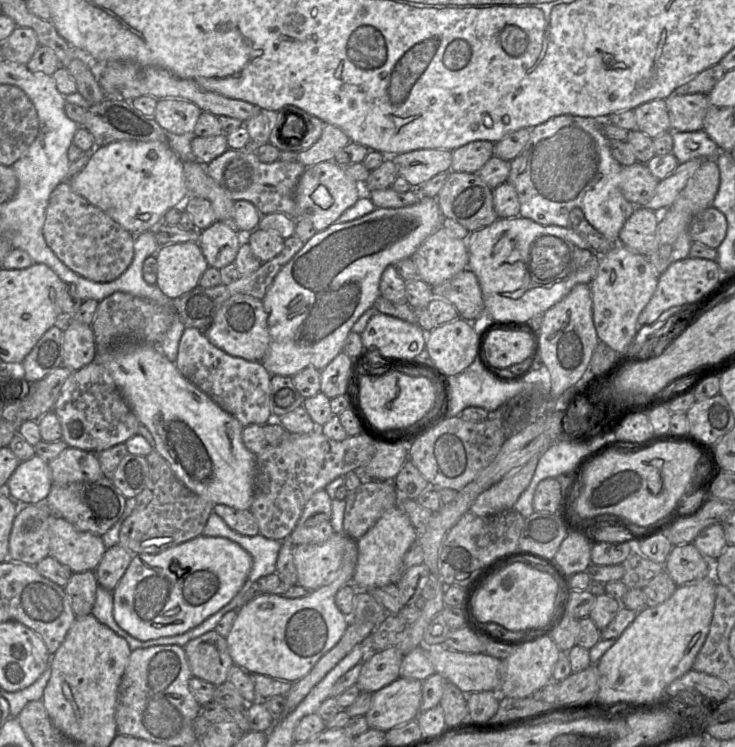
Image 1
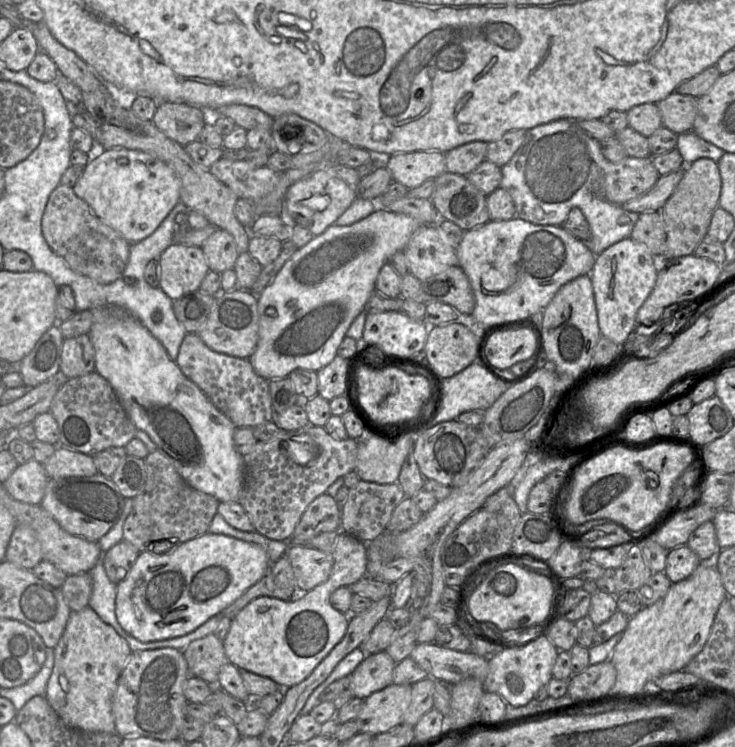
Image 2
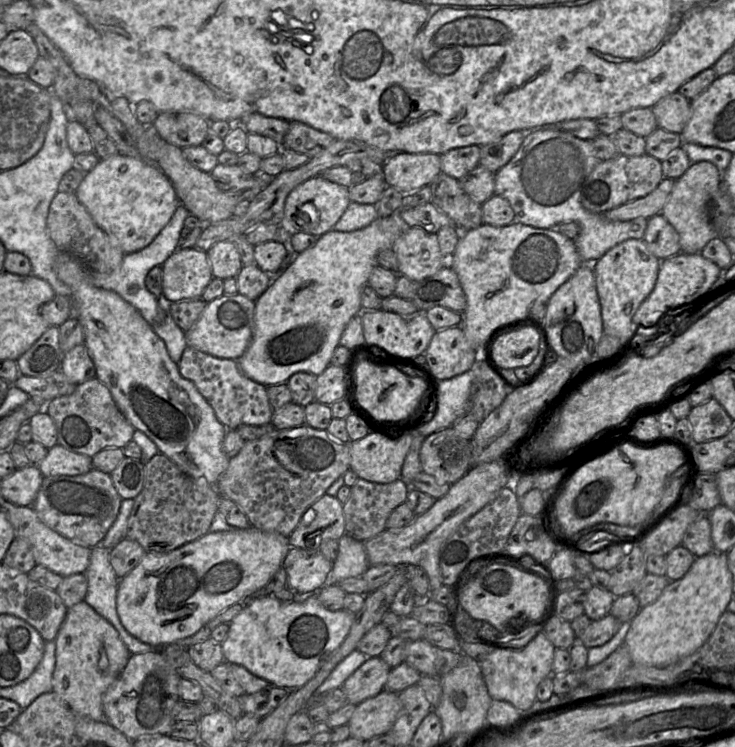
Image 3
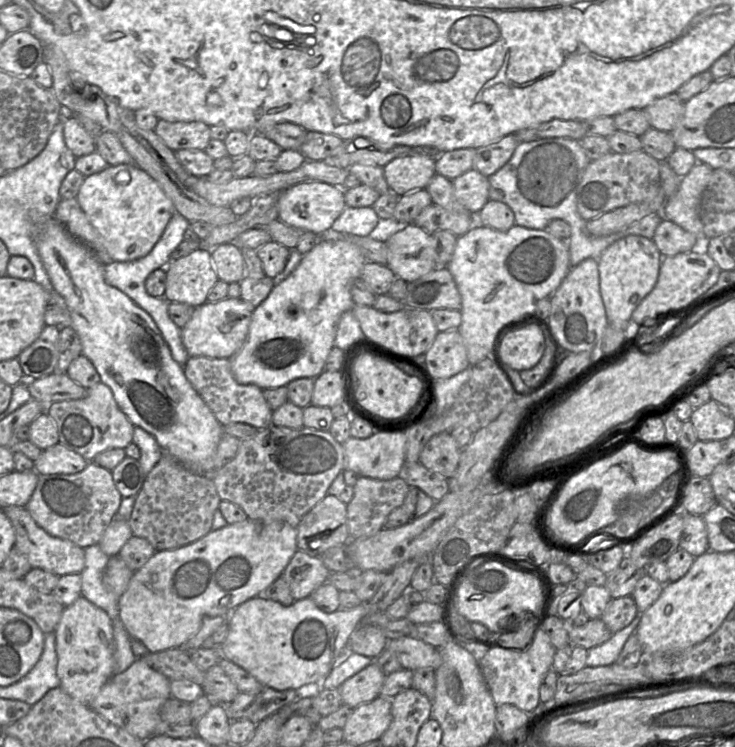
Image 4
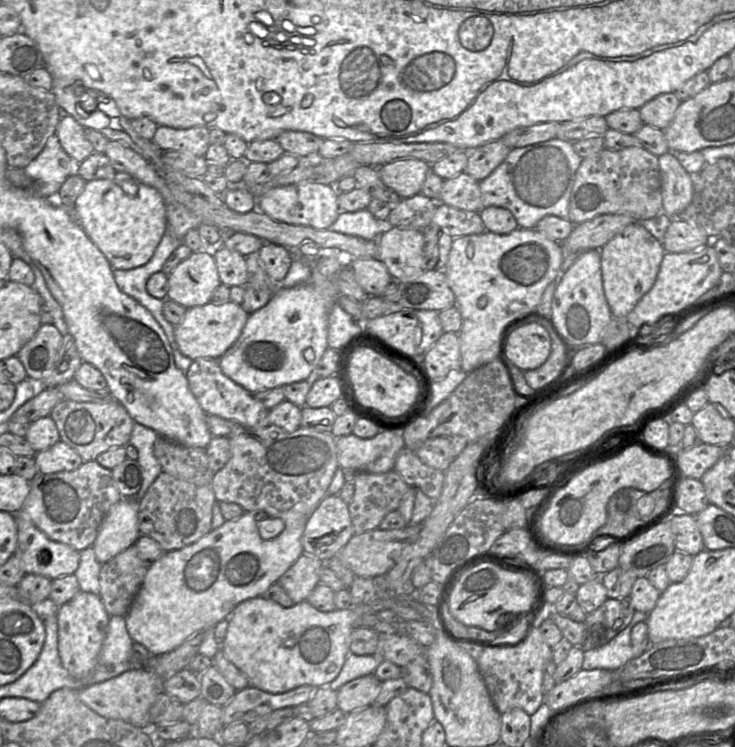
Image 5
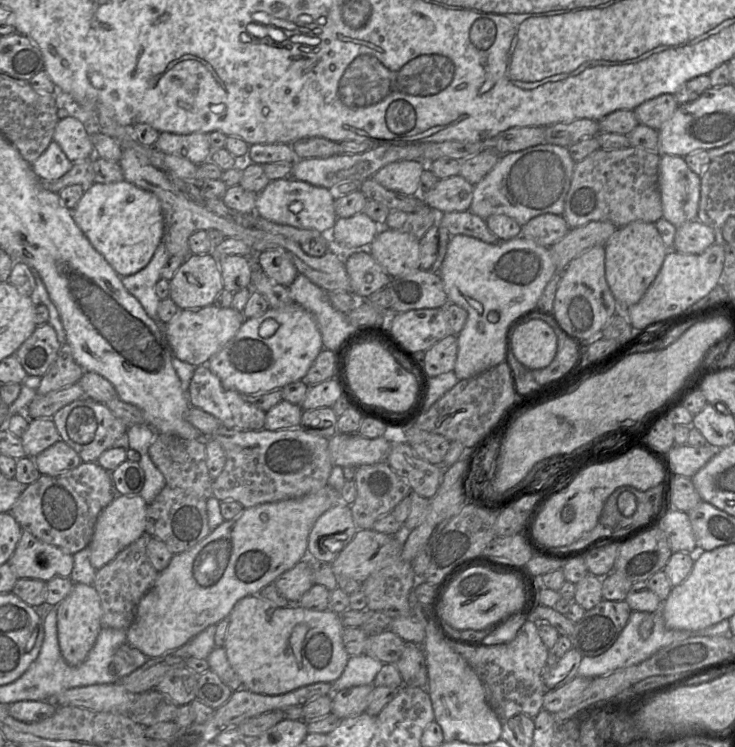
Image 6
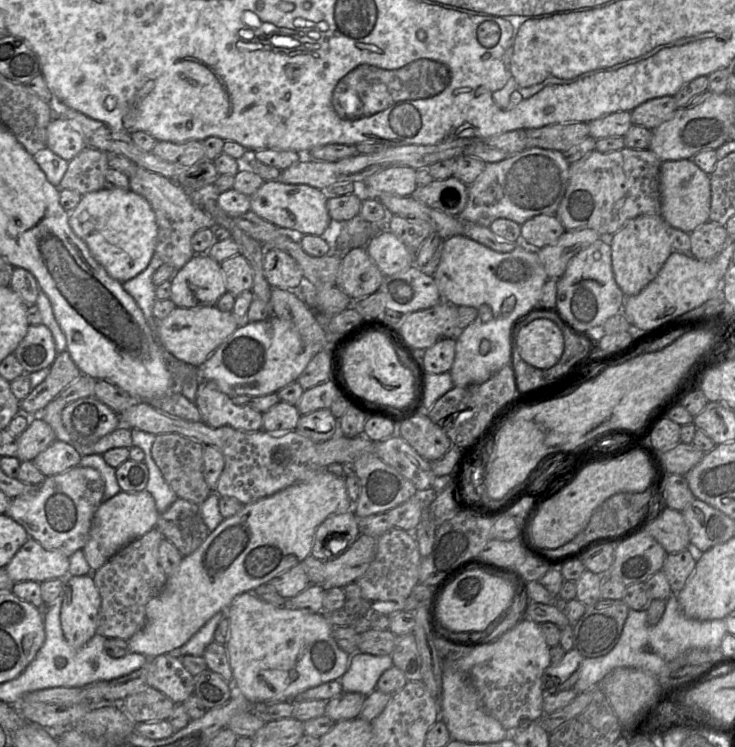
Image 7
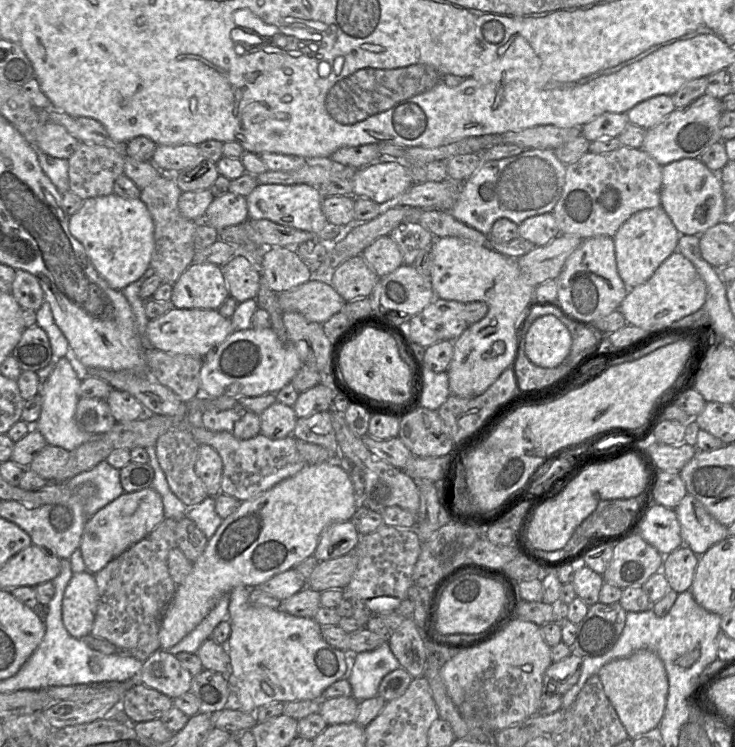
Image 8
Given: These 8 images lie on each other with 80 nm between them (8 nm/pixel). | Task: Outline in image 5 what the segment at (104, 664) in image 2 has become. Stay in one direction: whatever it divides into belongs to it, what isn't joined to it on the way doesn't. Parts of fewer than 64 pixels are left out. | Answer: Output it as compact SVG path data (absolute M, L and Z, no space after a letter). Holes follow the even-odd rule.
M79 592L57 611L58 652L63 667L76 680L87 677L95 668L107 633L110 615L99 595Z

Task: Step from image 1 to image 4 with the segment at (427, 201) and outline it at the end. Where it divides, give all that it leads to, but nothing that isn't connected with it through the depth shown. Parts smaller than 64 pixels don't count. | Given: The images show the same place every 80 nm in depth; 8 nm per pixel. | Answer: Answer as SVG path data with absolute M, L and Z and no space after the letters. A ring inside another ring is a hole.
M319 240L308 253L302 256L300 263L293 272L283 281L276 283L268 297L260 305L255 307L252 313L246 341L240 350L230 357L231 371L236 381L240 384L254 384L261 389L267 389L286 386L289 382L297 378L309 377L315 379L319 376L324 371L327 357L331 349L334 347L337 327L341 316L345 312L352 310L355 305L351 295L351 288L354 281L361 278L362 269L366 262L367 260L363 255L361 248L353 242L347 240Z

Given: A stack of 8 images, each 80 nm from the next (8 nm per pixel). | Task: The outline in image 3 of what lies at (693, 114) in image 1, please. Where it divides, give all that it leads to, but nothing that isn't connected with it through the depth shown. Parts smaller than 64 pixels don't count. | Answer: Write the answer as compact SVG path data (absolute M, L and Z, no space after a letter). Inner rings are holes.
M676 91L661 99L652 111L658 128L681 134L691 115L691 101Z

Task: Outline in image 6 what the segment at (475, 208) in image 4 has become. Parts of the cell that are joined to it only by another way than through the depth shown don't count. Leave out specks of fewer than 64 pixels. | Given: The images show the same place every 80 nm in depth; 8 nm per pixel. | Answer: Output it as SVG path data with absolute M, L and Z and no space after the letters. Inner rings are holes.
M460 174L439 179L437 184L421 196L423 201L438 214L469 211L474 185Z

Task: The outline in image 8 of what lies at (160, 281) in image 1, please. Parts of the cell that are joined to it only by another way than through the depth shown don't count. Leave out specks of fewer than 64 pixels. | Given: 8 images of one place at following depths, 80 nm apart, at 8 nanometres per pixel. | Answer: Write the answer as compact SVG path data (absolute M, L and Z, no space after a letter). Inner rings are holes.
M192 263L174 283L170 301L180 309L218 310L229 296L221 266Z

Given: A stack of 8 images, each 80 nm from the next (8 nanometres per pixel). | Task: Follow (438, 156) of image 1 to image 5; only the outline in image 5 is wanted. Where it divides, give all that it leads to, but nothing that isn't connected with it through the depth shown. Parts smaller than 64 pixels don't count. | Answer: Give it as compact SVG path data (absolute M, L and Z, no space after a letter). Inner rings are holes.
M416 158L396 159L378 167L383 183L400 198L406 199L421 193L431 165Z

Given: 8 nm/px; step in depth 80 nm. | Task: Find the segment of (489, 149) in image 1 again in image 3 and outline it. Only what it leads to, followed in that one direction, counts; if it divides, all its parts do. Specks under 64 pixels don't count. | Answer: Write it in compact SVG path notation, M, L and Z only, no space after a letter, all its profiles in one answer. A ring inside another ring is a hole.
M479 145L451 149L441 155L441 171L459 180L479 165L480 157Z

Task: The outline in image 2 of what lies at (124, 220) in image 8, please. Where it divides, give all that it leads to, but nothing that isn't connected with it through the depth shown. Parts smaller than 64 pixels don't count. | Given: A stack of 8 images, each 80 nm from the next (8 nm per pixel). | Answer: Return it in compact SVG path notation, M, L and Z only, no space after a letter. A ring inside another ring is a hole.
M97 148L73 190L130 244L151 235L180 202L180 182L172 167L146 152L126 148Z

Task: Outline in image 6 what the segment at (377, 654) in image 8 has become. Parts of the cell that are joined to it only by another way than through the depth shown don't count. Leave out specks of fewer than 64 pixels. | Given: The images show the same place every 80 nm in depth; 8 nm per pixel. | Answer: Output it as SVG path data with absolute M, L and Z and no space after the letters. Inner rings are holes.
M367 654L350 656L340 677L331 683L332 692L352 686L373 684L383 665L383 662Z

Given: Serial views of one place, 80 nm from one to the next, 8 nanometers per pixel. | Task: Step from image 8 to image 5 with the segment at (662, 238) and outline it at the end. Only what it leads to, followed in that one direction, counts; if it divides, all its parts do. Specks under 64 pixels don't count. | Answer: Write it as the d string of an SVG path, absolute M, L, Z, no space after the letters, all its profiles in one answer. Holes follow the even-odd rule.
M640 222L625 227L600 249L603 290L613 317L626 318L652 288L665 253L662 244Z

